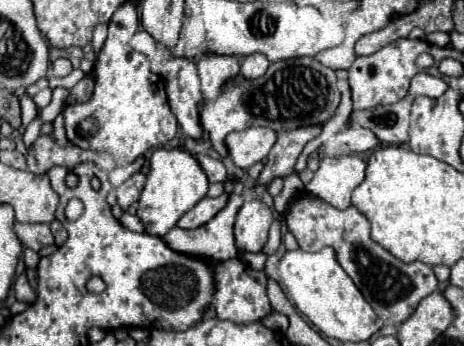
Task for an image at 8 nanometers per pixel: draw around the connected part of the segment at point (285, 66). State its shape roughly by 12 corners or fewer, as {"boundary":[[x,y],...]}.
{"boundary":[[314,57],[228,81],[202,107],[212,147],[232,131],[322,125],[340,105]]}

